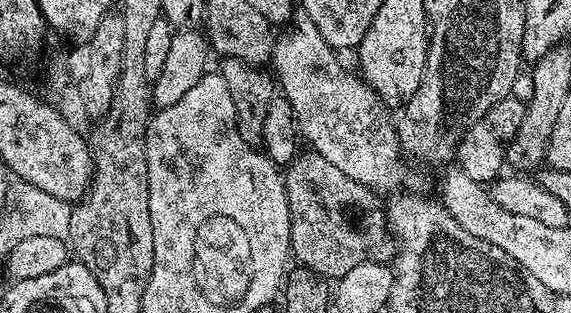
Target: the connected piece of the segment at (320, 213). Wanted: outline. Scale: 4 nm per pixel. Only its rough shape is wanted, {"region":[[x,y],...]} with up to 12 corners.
{"region":[[313,150],[283,177],[292,255],[338,281],[388,263],[386,203]]}

